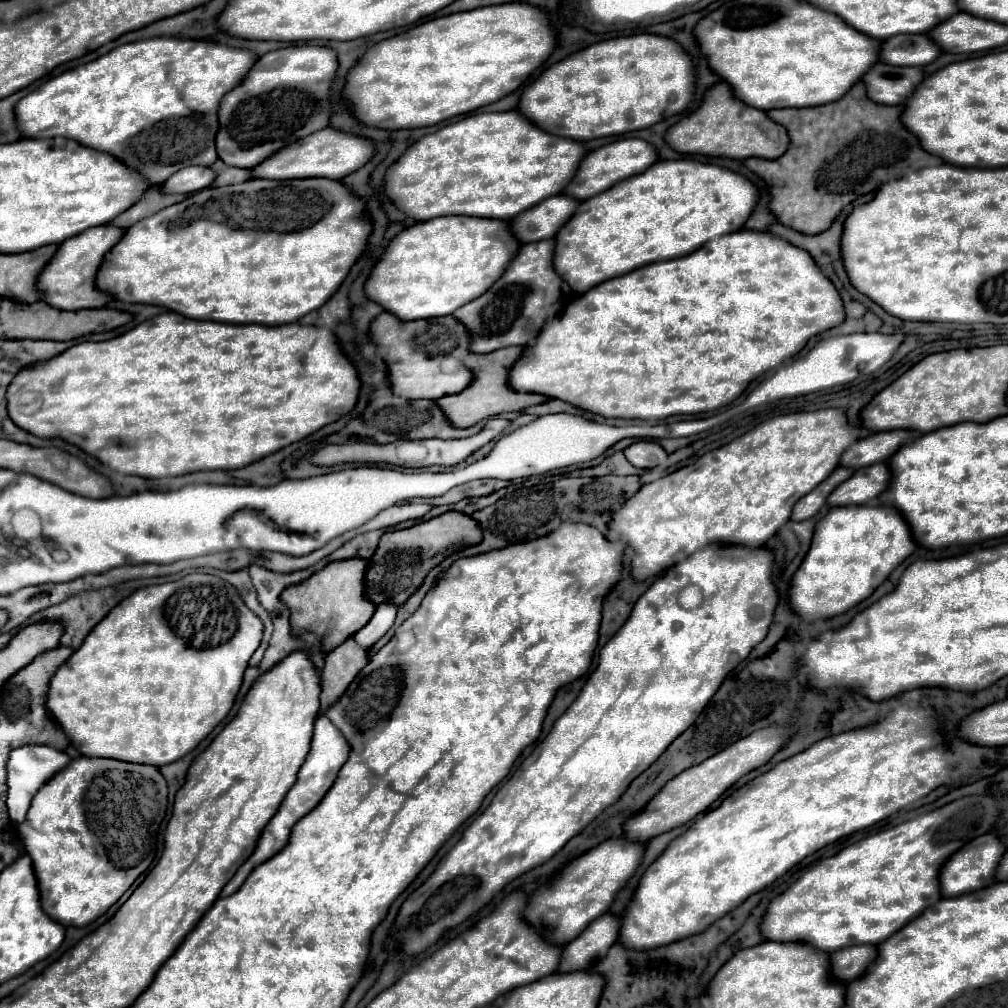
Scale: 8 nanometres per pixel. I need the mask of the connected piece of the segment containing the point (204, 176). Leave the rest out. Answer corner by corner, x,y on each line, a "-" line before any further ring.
187,166
187,170
179,170
165,184
163,190
171,192
197,192
209,188
215,180
215,170
211,166

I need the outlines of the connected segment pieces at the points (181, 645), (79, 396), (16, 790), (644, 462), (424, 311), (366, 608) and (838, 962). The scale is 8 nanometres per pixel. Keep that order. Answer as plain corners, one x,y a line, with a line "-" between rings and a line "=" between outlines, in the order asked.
189,574
181,578
179,582
165,582
161,586
147,586
135,590
129,598
125,598
121,604
117,604
85,638
83,646
73,652
73,656
57,670
55,678
51,680
47,708
53,712
57,722
63,726
67,738
71,744
83,754
83,756
99,756
99,758
113,758
123,762
135,762
135,764
149,764
149,766
165,766
179,758
183,758
187,752
191,752
233,708
235,696
243,682
243,672
247,668
247,662
251,654
257,650
263,634
261,620
243,604
237,590
227,584
225,580
211,576
211,574
=
165,312
151,320
145,320
125,334
105,340
105,342
79,342
65,350
59,358
47,362
47,366
35,366
35,370
21,370
7,390
9,400
9,416
15,424
31,434
41,436
59,436
83,452
99,458
109,468
133,474
141,478
169,478
191,474
199,470
235,470
243,468
251,462
257,462
269,454
279,452
281,448
307,438
309,434
317,432
319,428
337,422
341,416
349,414
361,392
361,380
357,368
351,360
341,352
337,336
323,328
323,326
303,326
303,324
283,324
283,326
263,326
263,324
219,324
219,322
205,322
205,320
191,320
183,318
177,312
=
21,746
17,750
11,752
11,758
7,762
7,808
9,808
9,816
15,824
23,822
29,806
31,806
31,798
39,792
39,788
49,782
59,770
63,770
67,766
67,762
71,762
71,758
65,752
59,752
51,746
=
637,440
629,448
625,448
627,460
637,468
655,468
665,462
667,452
651,440
=
473,216
431,218
411,228
405,228
391,240
387,252
381,256
379,264
371,272
365,284
365,292
387,312
405,320
447,316
453,314
463,304
473,302
483,292
487,292
495,284
495,280
499,280
501,274
507,270
517,250
519,240
515,240
515,234
511,234
511,226
507,226
505,220
473,218
=
361,558
329,562
323,570
315,572
307,582
301,582
299,586
289,586
287,590
283,590
279,598
291,610
291,634
301,636
311,632
313,628
325,628
325,630
319,630
321,650
331,652
339,644
343,644
349,636
353,636
357,630
361,630
375,612
375,606
371,606
371,602
363,602
365,566
367,566
367,560
361,560
=
849,946
847,950
831,952
831,970
839,980
851,982
859,978
875,958
877,946

